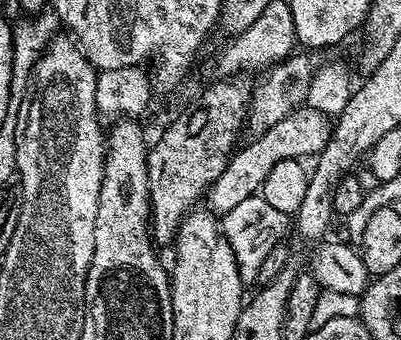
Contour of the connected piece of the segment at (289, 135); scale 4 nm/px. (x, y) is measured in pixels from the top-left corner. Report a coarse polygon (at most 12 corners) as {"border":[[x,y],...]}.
{"border":[[306,105],[240,146],[205,195],[219,215],[283,160],[314,158],[330,118]]}

